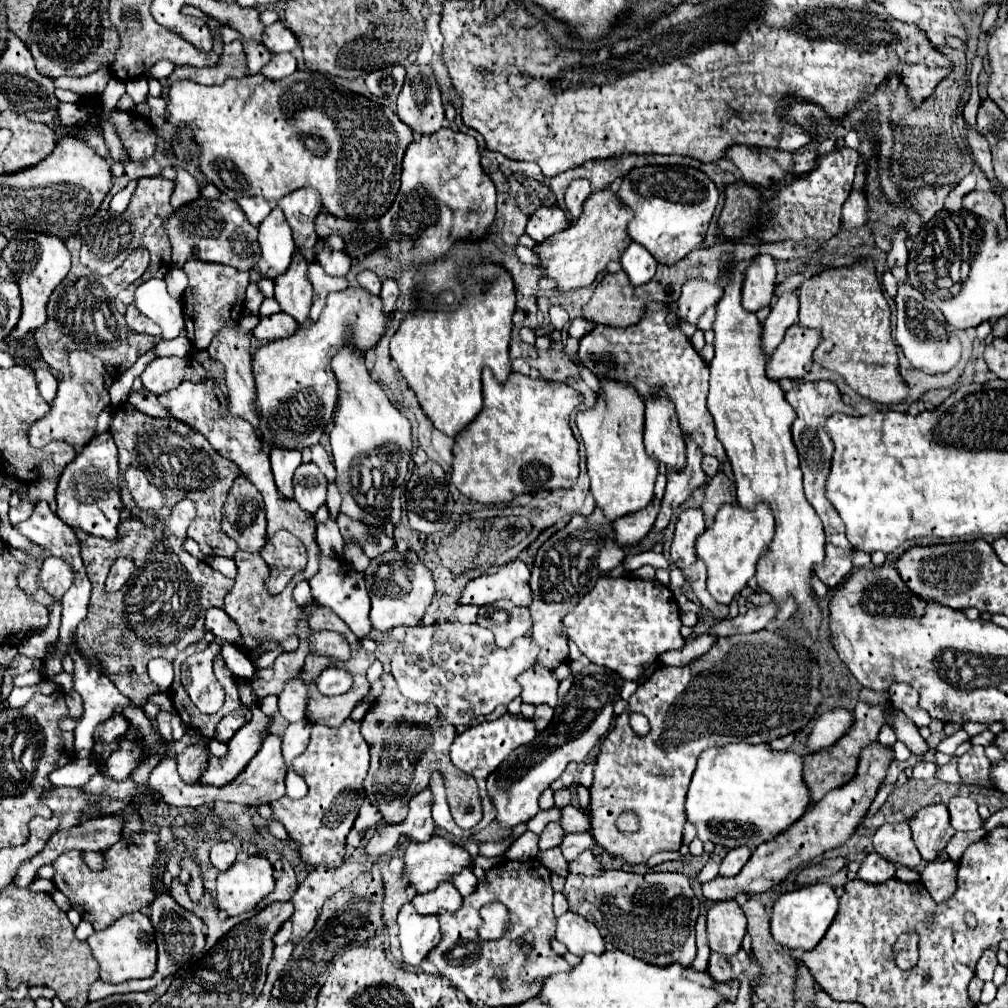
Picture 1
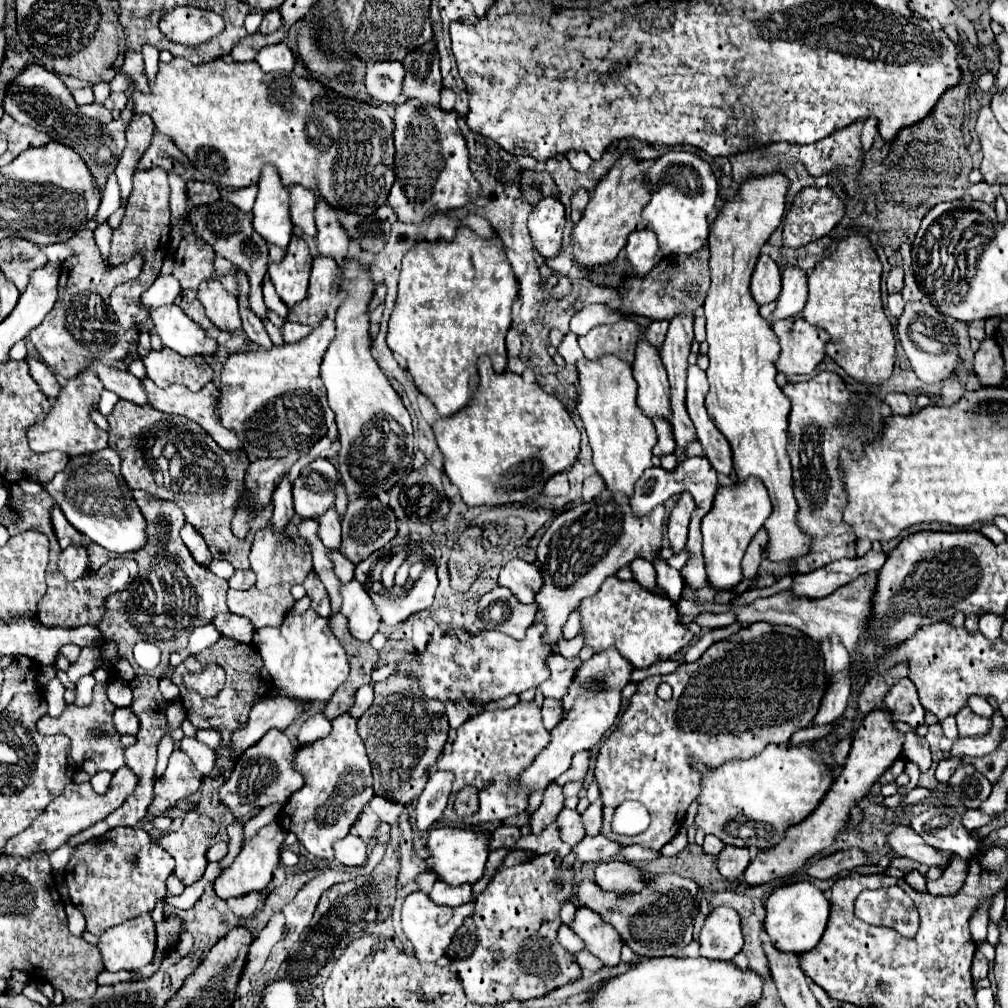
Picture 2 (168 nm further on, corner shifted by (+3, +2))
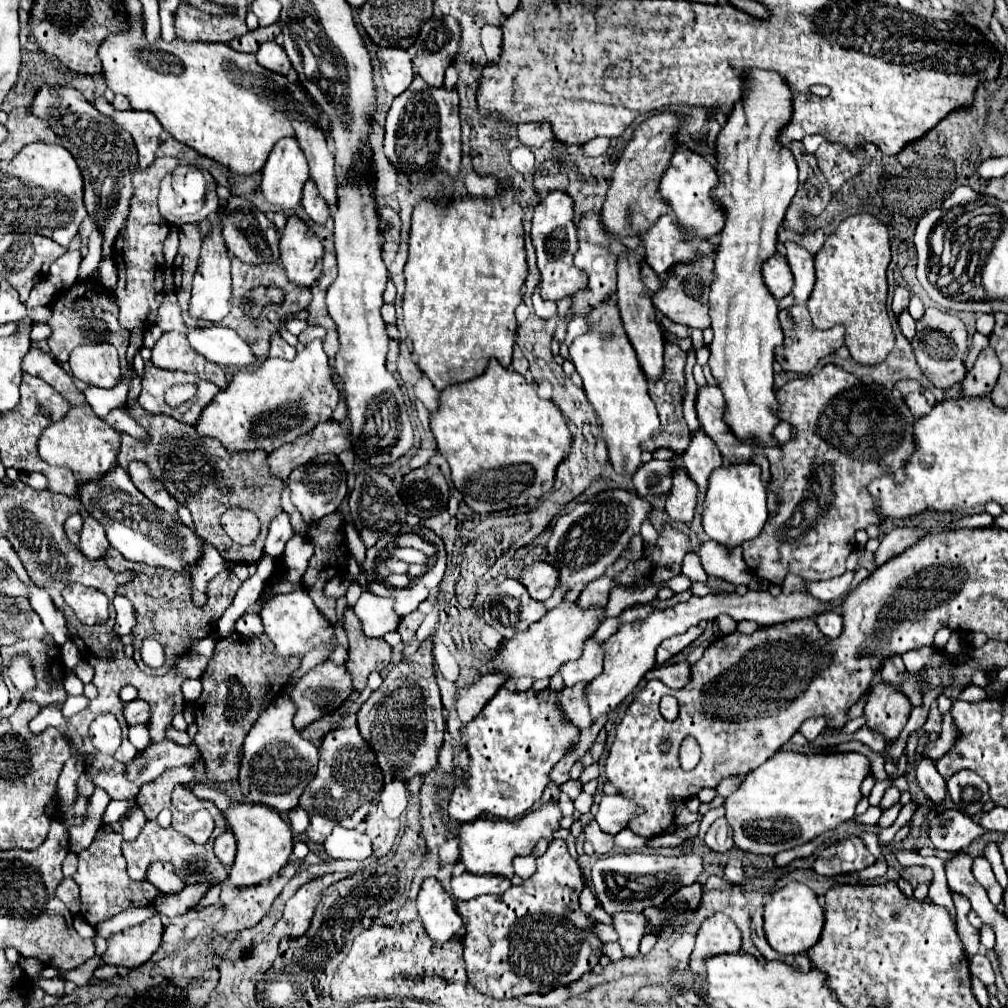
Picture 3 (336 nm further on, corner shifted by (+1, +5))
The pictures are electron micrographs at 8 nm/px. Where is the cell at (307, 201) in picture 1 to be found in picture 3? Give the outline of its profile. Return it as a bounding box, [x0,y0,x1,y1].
[301,179,329,225]

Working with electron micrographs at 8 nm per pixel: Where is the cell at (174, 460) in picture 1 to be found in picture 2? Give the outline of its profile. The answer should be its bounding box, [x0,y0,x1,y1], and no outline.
[107,400,271,570]

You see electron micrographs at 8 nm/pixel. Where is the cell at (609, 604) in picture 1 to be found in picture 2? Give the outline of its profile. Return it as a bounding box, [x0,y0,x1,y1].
[577,576,693,668]

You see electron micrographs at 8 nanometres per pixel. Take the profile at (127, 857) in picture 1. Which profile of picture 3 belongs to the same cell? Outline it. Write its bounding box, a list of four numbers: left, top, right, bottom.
[73,827,159,925]

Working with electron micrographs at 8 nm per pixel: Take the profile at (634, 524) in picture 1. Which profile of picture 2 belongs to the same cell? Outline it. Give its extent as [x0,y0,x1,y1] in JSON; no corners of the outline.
[631,458,719,592]

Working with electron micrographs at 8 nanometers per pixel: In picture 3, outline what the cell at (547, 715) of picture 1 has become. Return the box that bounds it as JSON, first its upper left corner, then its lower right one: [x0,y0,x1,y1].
[559,683,593,729]

